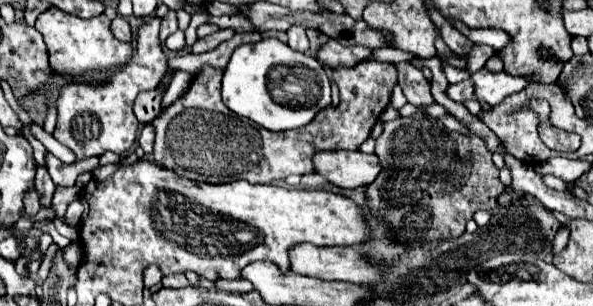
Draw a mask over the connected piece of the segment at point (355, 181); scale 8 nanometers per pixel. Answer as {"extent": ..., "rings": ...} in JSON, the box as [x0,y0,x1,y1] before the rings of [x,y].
{"extent":[315,151,381,189],"rings":[[[323,151],[315,153],[315,171],[329,183],[343,189],[361,189],[381,173],[379,157],[361,151]]]}

